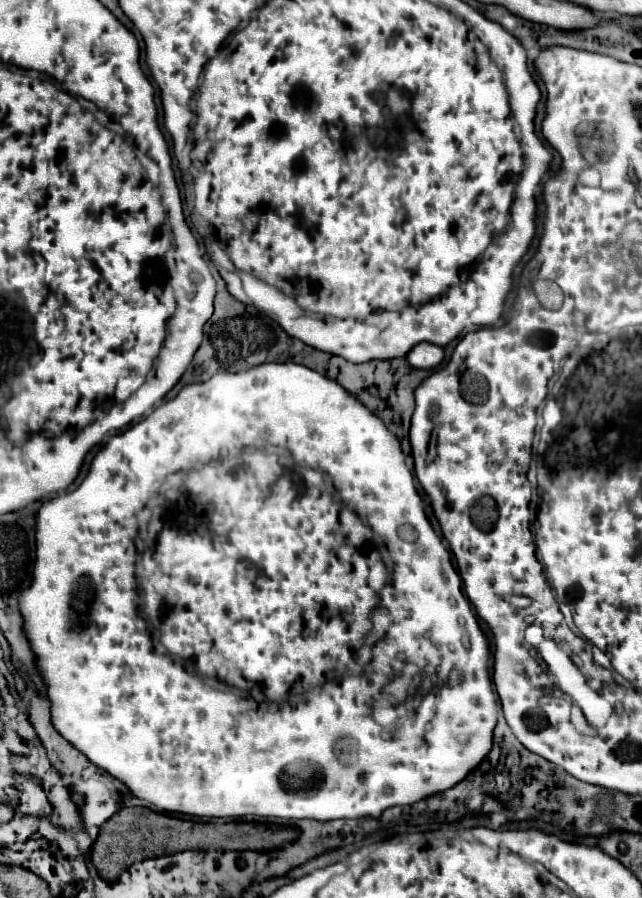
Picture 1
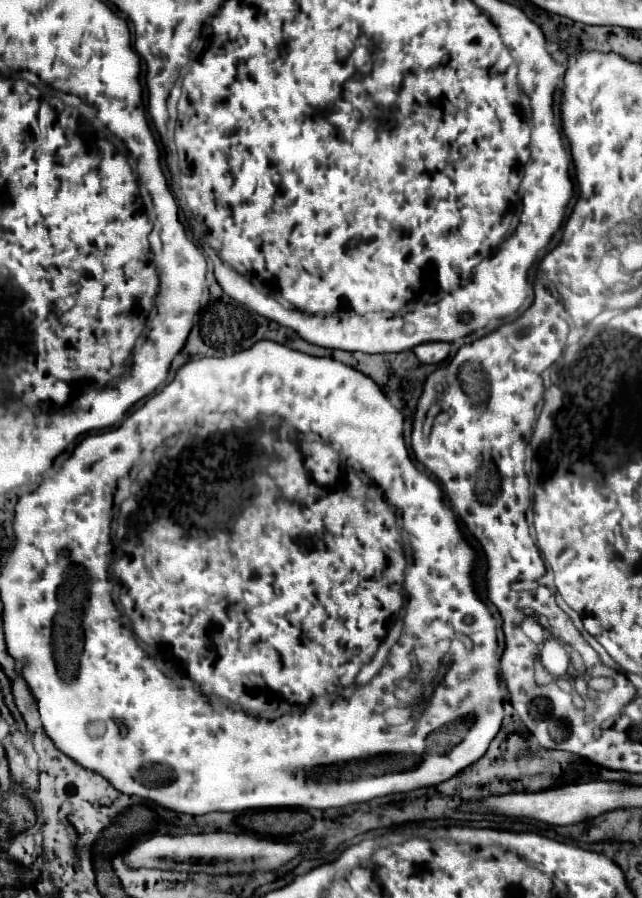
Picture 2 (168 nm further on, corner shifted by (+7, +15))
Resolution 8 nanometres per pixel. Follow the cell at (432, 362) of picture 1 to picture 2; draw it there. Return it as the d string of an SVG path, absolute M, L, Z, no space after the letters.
M425 342L425 344L415 346L413 352L423 364L437 364L447 358L449 342Z

